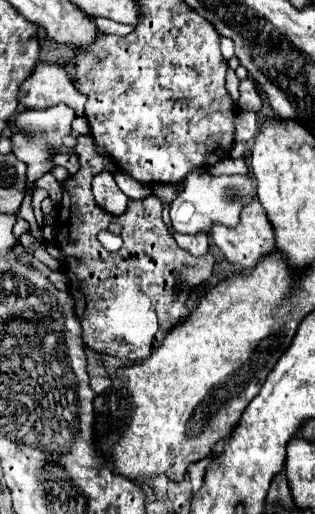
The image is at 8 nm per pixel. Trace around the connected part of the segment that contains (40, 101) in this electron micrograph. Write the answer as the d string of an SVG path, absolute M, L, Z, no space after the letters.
M38 62L32 76L20 86L20 104L30 110L42 110L60 102L70 106L76 116L84 116L86 96L74 88L66 70Z

